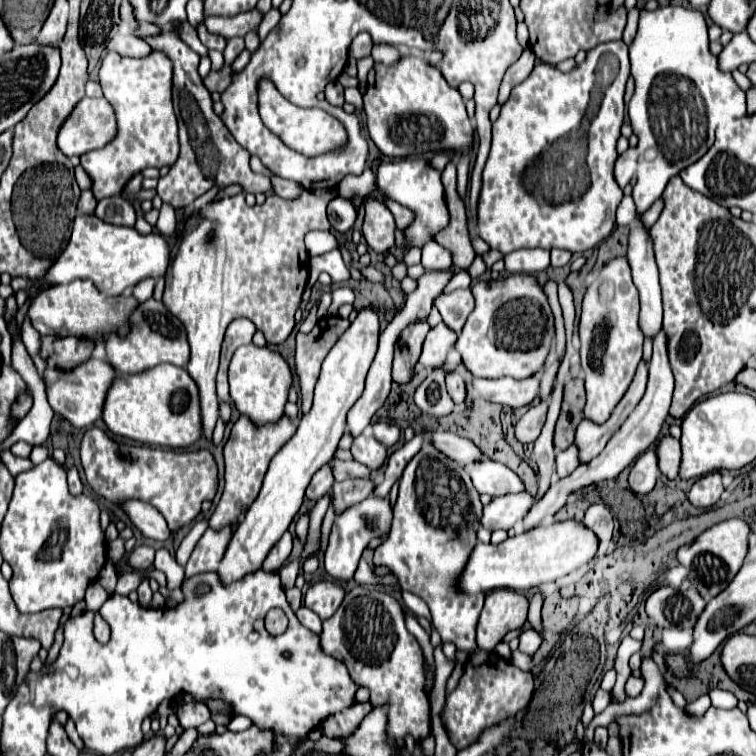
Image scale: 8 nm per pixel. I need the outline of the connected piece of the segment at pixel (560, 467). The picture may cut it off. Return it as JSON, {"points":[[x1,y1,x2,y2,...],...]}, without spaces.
{"points":[[574,444,570,448,566,448,566,450,556,454,556,474,560,478,570,476,572,470,576,470,580,464,582,462,578,462,578,446,574,446]]}

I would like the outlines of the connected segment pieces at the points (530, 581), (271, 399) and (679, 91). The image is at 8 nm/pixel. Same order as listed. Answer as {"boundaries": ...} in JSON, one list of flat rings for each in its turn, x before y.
{"boundaries":[[[562,520,550,526,538,526,536,530,506,538,502,544,478,544,468,560,468,566,460,580,462,592,490,592,496,588,528,590,542,582,558,580,574,570,594,562,598,554,598,538,592,530,582,526,582,520]],[[254,344,240,346,230,362,230,398,236,410,254,422,254,426,276,424,284,416,284,406,288,404,288,392,294,386,294,372,286,358,266,348,258,348]],[[662,6,652,12,640,12,638,34,630,44,630,62,636,90,628,104,628,116,632,130,638,136,638,172,632,198,640,216,662,196,662,190,672,176,680,174,682,168,688,168,708,152,720,122,746,116,746,94,734,82,730,72,718,70,718,58,710,52,706,16,684,6]]]}

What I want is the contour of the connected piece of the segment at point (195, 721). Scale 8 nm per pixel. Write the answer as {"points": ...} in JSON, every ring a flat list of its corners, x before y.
{"points":[[180,704,176,716,182,728,190,728,190,726,200,726,206,720,210,720,210,710,204,704]]}

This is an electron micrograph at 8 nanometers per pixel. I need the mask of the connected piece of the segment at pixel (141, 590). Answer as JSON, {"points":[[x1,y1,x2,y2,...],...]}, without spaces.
{"points":[[144,580,144,582,138,586,138,602,142,604,142,608,150,608,152,590,150,590,150,586,148,586,148,580]]}

